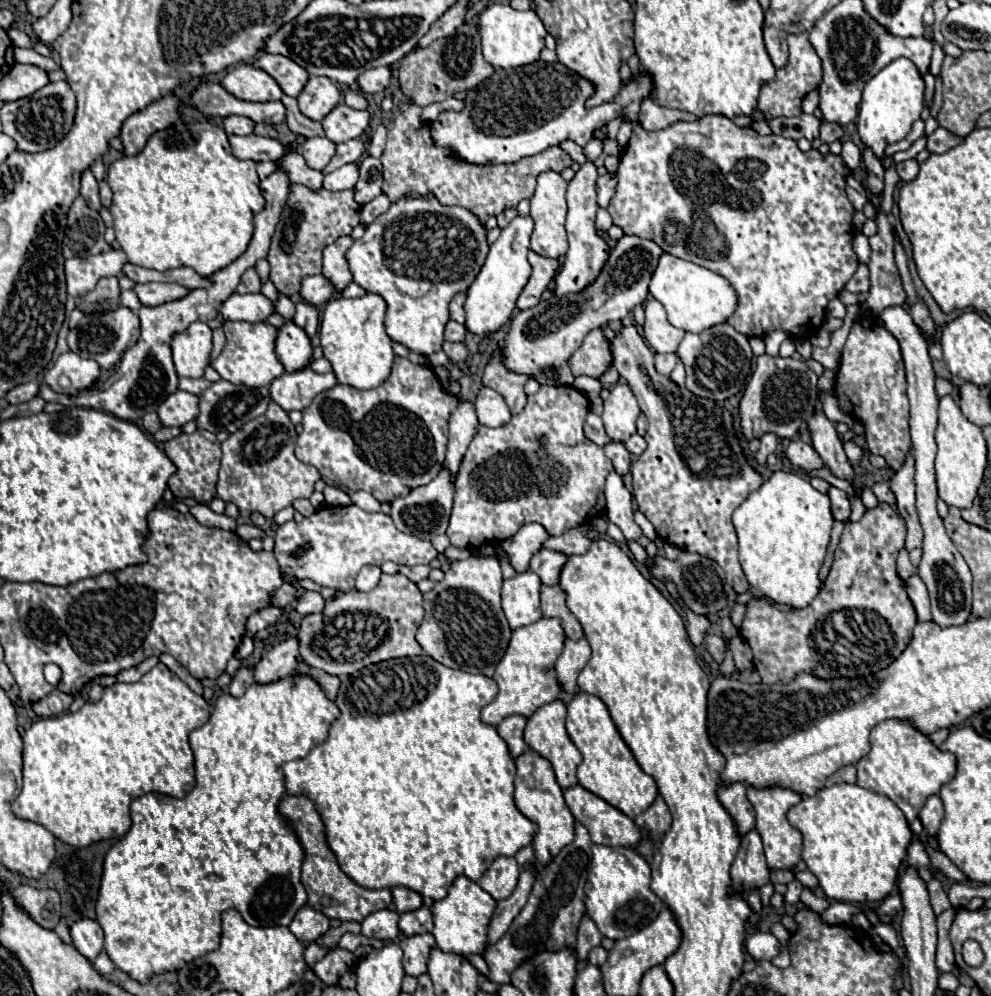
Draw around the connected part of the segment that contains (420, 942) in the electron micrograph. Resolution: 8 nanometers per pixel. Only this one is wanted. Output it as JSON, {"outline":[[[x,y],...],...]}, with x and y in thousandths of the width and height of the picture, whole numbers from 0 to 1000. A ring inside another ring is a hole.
{"outline":[[[426,938],[426,940],[406,940],[404,952],[408,954],[408,974],[414,980],[424,980],[430,976],[430,966],[434,952],[438,950],[438,940],[436,938]]]}

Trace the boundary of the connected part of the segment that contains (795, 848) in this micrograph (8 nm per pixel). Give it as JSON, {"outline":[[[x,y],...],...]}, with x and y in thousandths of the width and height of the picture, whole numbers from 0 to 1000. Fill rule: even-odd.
{"outline":[[[755,789],[755,803],[763,815],[763,833],[767,835],[769,845],[771,845],[775,869],[777,871],[801,871],[809,857],[809,837],[795,825],[793,817],[801,807],[805,807],[809,803],[809,799],[805,795],[801,795],[797,791],[789,791],[789,789],[777,789],[777,791]]]}

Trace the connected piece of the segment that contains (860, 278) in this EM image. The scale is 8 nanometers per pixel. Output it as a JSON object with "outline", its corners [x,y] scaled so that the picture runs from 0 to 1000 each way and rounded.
{"outline":[[[868,263],[864,275],[856,281],[856,285],[854,285],[852,289],[854,289],[856,293],[862,293],[862,295],[866,295],[866,293],[876,293],[876,291],[878,291],[878,273],[876,273],[876,267]]]}

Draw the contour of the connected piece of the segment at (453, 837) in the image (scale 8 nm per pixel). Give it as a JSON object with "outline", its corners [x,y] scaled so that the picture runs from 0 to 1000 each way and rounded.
{"outline":[[[426,659],[426,661],[422,661],[422,663],[416,663],[416,661],[396,661],[396,663],[390,663],[390,665],[381,665],[381,667],[375,667],[375,669],[369,669],[367,673],[361,673],[359,677],[353,677],[353,679],[345,679],[343,681],[345,683],[345,689],[343,689],[343,695],[341,695],[341,701],[339,701],[339,707],[343,709],[343,713],[345,713],[345,717],[343,717],[343,721],[341,723],[337,723],[335,725],[335,729],[333,729],[333,739],[331,739],[331,743],[329,745],[325,745],[325,747],[321,747],[321,749],[317,749],[313,755],[311,755],[311,759],[307,759],[307,761],[301,761],[301,763],[295,763],[295,765],[291,765],[291,767],[287,767],[285,769],[285,777],[287,777],[287,787],[289,787],[289,797],[305,797],[305,799],[311,799],[317,807],[319,807],[319,811],[321,811],[321,815],[323,815],[323,819],[325,819],[325,823],[327,823],[327,827],[329,827],[329,839],[331,839],[331,847],[333,847],[333,851],[335,851],[335,855],[339,857],[339,861],[341,861],[341,867],[343,867],[343,871],[357,884],[357,886],[361,886],[363,890],[367,890],[367,892],[377,892],[377,894],[381,894],[381,892],[398,892],[398,890],[410,890],[410,892],[414,892],[414,894],[418,894],[418,896],[422,896],[426,902],[430,902],[430,904],[444,904],[444,902],[450,902],[450,898],[452,898],[452,894],[454,894],[454,890],[456,890],[456,886],[462,882],[462,880],[472,880],[474,884],[478,884],[478,886],[482,886],[484,882],[486,882],[486,878],[488,878],[488,873],[501,863],[501,861],[505,861],[505,859],[519,859],[525,851],[529,851],[529,849],[533,849],[537,843],[539,843],[539,837],[541,837],[541,833],[543,833],[543,829],[537,825],[537,823],[533,823],[523,811],[521,811],[521,807],[519,807],[519,779],[521,779],[521,767],[519,767],[519,761],[517,761],[517,757],[515,757],[515,753],[513,753],[513,747],[505,741],[505,737],[503,737],[503,733],[498,731],[498,729],[494,729],[494,727],[488,727],[486,725],[486,721],[484,721],[484,713],[490,709],[490,707],[494,707],[498,701],[501,701],[501,697],[503,697],[503,689],[501,689],[501,685],[496,683],[496,681],[492,681],[492,679],[486,679],[486,677],[472,677],[472,675],[466,675],[466,673],[456,673],[456,671],[450,671],[448,667],[444,667],[444,665],[440,665],[438,661],[434,661],[434,659]]]}

